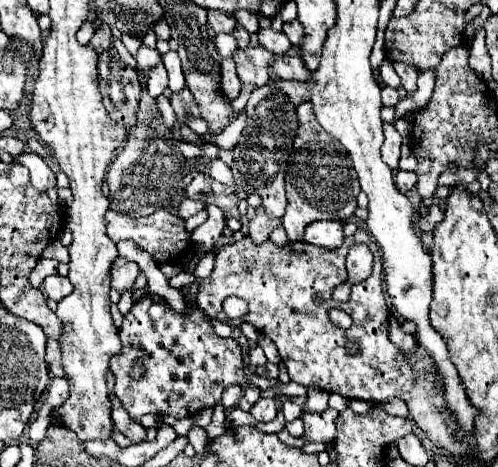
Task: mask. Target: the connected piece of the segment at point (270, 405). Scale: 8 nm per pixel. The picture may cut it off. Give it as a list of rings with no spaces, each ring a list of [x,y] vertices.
[[[261,398],[257,404],[253,404],[251,408],[251,416],[257,420],[257,422],[271,422],[277,414],[277,408],[275,408],[275,402],[273,398]]]

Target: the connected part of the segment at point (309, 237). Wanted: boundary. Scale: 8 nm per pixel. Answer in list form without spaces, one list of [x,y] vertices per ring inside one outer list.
[[[321,220],[321,222],[311,222],[305,228],[303,240],[315,246],[325,246],[325,248],[339,248],[343,244],[343,224],[339,220]]]

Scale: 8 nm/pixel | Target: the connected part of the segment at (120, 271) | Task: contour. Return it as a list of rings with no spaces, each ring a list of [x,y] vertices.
[[[117,258],[117,262],[113,264],[113,280],[111,280],[111,288],[123,292],[123,290],[131,290],[135,284],[135,278],[139,276],[139,266],[131,260],[125,258]]]

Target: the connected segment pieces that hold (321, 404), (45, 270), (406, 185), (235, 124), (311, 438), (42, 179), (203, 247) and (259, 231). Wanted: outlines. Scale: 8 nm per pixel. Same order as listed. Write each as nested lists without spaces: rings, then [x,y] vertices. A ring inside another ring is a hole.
[[[309,388],[307,390],[307,402],[303,404],[303,412],[305,410],[313,410],[313,412],[325,410],[327,408],[327,398],[329,398],[329,394],[325,390],[321,390],[321,388]]]
[[[41,258],[39,262],[37,262],[37,266],[35,266],[35,270],[31,272],[31,276],[29,276],[29,282],[31,282],[31,286],[33,288],[41,288],[43,286],[43,280],[47,278],[47,276],[51,276],[51,274],[57,274],[57,260],[45,260],[45,258]]]
[[[397,170],[395,172],[395,184],[401,192],[409,192],[417,182],[417,176],[415,172],[409,172],[409,170]]]
[[[245,110],[240,112],[237,120],[234,120],[225,130],[217,136],[206,135],[202,143],[217,143],[223,150],[233,150],[238,142],[243,128],[247,125],[247,113]]]
[[[327,408],[321,414],[301,414],[303,424],[305,424],[305,440],[307,442],[325,442],[331,444],[337,430],[335,430],[335,418],[337,410]]]
[[[23,152],[21,156],[17,156],[17,162],[23,162],[23,166],[29,168],[31,172],[31,182],[37,190],[47,192],[49,188],[55,186],[55,174],[51,172],[51,168],[43,162],[43,158],[39,158],[33,152]]]
[[[209,204],[207,214],[209,214],[207,222],[201,228],[195,228],[191,234],[191,240],[199,242],[199,244],[193,244],[193,248],[199,252],[209,252],[215,246],[213,242],[219,240],[219,236],[223,234],[223,228],[225,228],[225,216],[217,206]]]
[[[263,206],[257,208],[257,216],[249,222],[249,236],[255,240],[255,242],[265,242],[271,234],[271,230],[275,228],[281,228],[281,218],[269,218],[269,214],[265,212]]]

